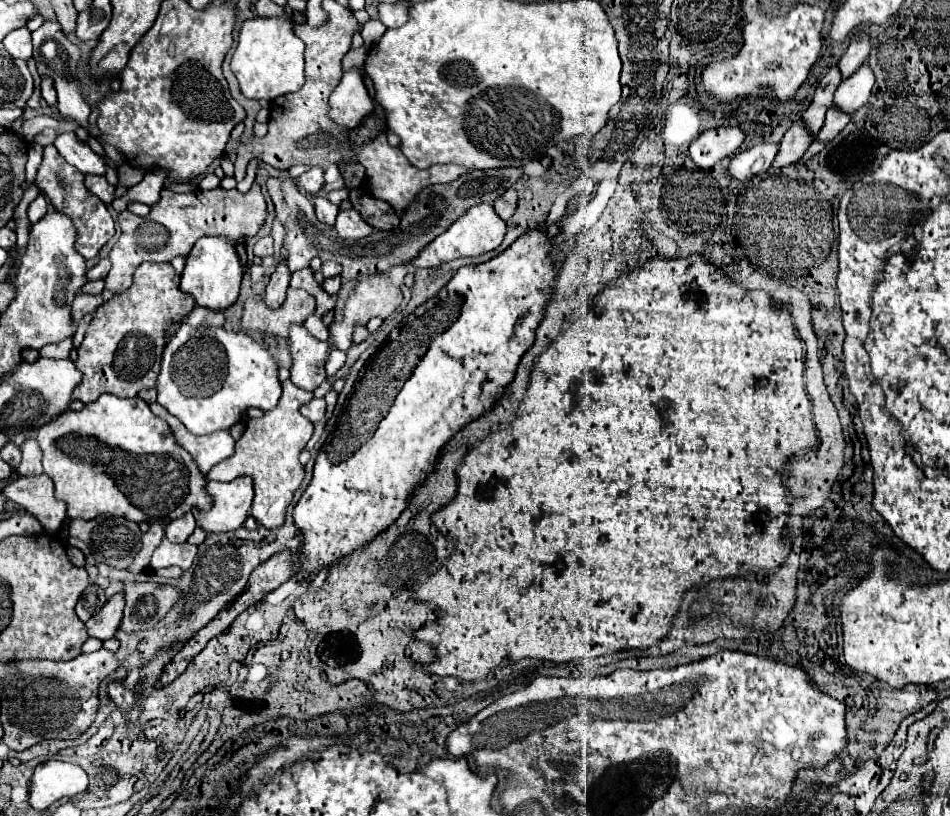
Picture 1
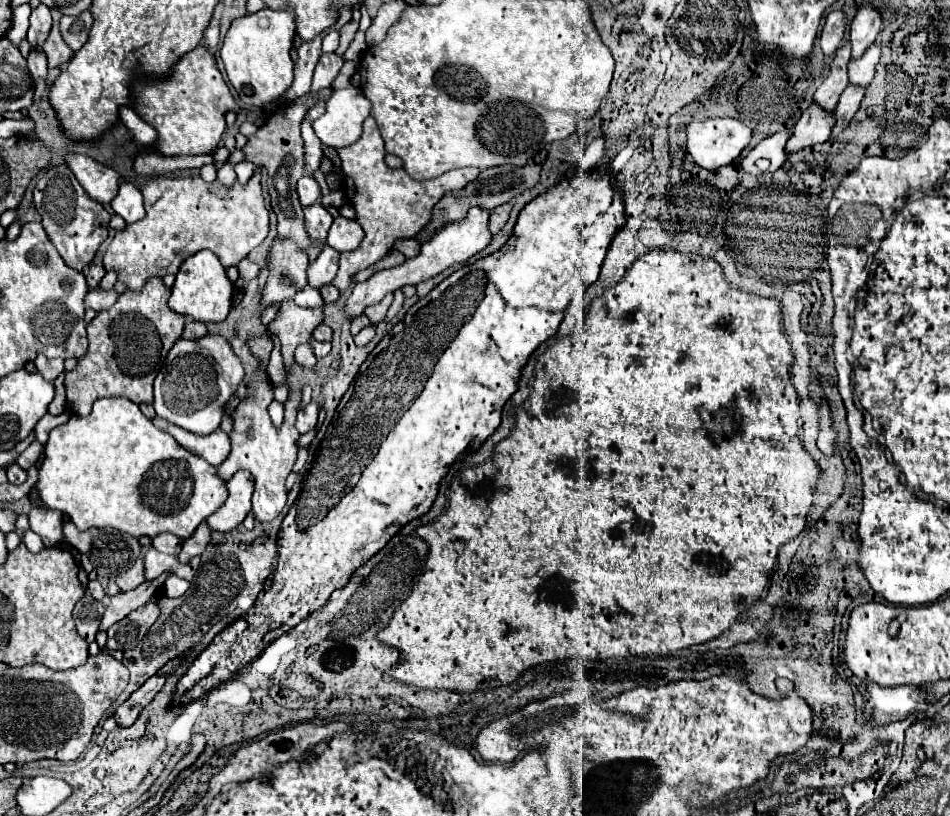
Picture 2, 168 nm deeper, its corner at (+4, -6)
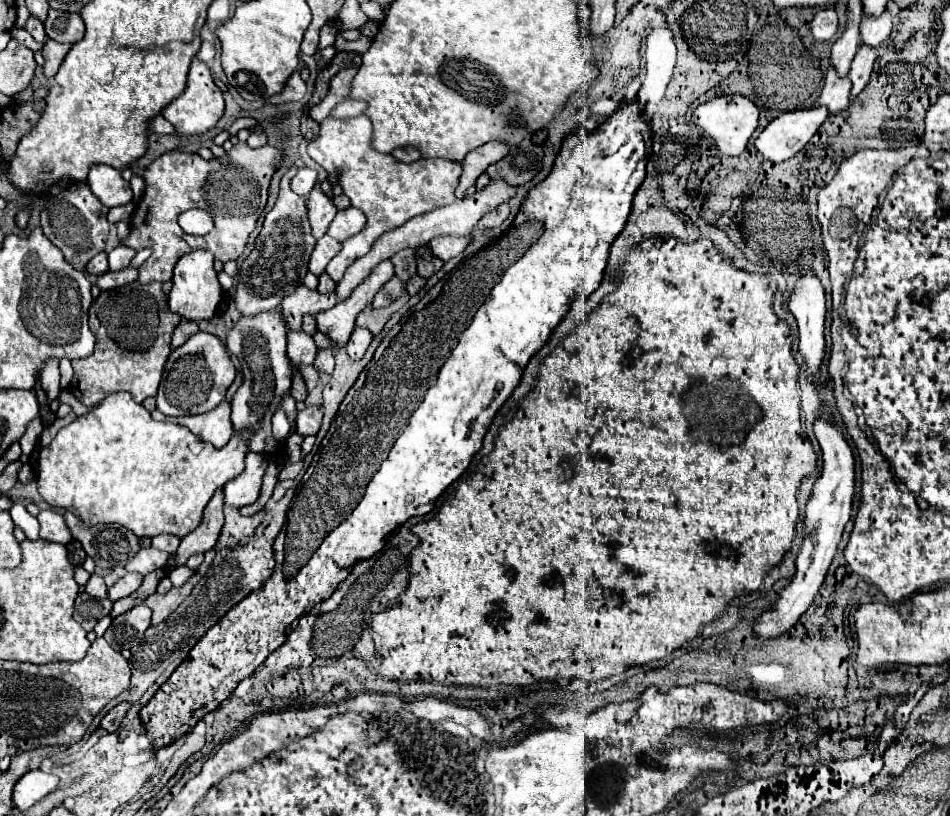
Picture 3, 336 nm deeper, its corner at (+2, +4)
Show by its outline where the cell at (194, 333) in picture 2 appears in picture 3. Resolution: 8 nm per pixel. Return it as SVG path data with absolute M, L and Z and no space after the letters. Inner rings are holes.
M183 319L179 325L177 325L177 329L173 331L173 339L171 339L171 349L177 349L179 345L183 345L193 333L197 333L199 331L199 327L197 327L197 323L193 323L193 321L187 321L187 319Z

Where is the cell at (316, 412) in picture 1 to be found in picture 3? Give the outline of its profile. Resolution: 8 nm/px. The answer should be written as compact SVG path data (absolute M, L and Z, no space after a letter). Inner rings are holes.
M307 407L307 409L303 409L297 415L297 433L301 437L317 435L319 429L321 429L321 419L323 419L323 413L321 413L319 407Z

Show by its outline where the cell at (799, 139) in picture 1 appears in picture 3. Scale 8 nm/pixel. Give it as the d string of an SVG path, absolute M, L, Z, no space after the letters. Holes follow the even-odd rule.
M829 67L825 75L825 85L821 91L821 97L817 99L815 105L825 105L831 113L839 113L847 109L849 105L849 79L847 77L837 77L837 71Z

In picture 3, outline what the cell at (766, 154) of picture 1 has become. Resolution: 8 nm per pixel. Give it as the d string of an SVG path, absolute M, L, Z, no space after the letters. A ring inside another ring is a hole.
M823 105L783 113L761 131L755 139L755 147L769 161L791 159L809 143L827 117L829 111L825 111Z

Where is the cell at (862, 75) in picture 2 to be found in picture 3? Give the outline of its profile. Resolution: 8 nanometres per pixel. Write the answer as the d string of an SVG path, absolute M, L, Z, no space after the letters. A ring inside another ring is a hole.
M885 11L881 17L861 21L861 43L877 49L891 33L891 13Z

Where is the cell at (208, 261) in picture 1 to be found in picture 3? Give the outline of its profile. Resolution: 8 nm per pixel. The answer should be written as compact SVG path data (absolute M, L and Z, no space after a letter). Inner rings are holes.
M191 251L183 255L173 273L173 287L169 293L169 309L183 319L189 321L203 321L203 319L213 319L219 303L221 303L221 287L217 281L217 273L213 271L213 255L209 251Z

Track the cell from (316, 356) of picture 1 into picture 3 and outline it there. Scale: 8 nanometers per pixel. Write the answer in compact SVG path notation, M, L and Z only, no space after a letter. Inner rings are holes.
M301 331L287 333L287 357L295 367L313 365L315 355L317 355L317 347L315 347L311 335L301 333Z

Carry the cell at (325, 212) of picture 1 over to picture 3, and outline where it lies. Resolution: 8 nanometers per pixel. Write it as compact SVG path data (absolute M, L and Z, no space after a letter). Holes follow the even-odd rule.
M311 191L309 201L307 201L307 209L309 209L313 237L321 239L327 233L333 217L337 213L337 207L333 205L331 197L327 197L323 191Z

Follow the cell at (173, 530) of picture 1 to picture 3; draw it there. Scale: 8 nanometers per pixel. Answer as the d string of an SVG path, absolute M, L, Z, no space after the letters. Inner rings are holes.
M157 535L157 537L151 539L151 545L155 549L161 549L161 551L173 555L177 551L177 547L179 547L179 539L175 535Z

